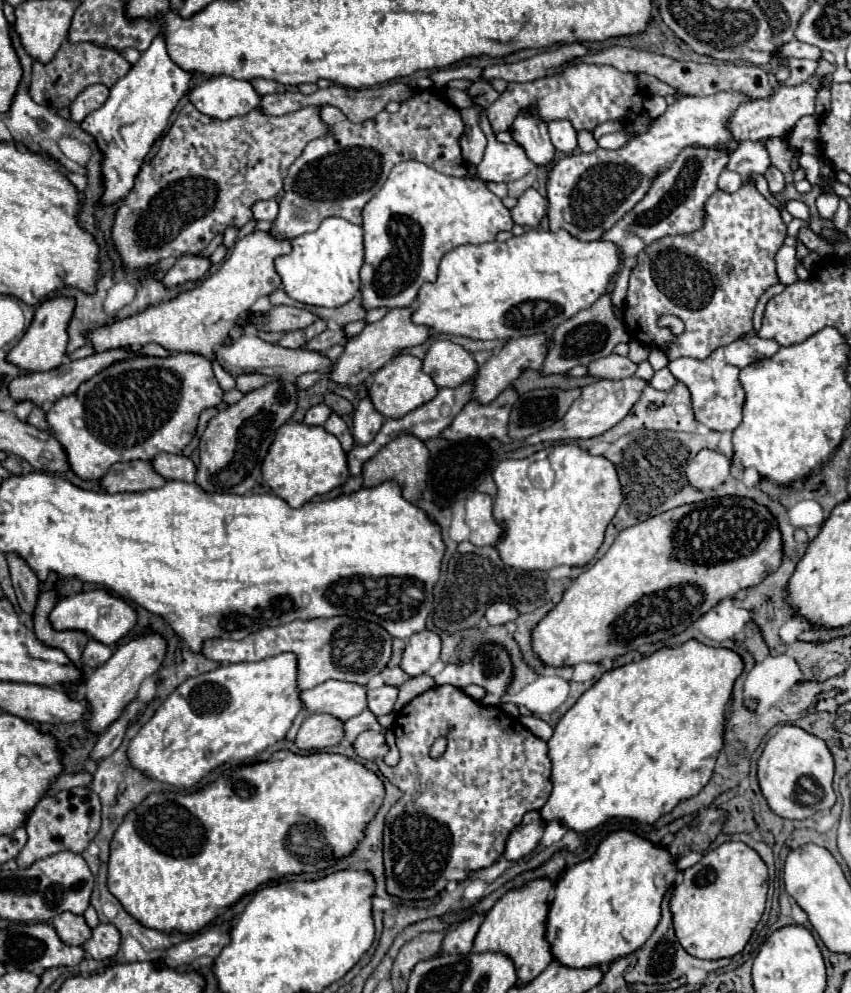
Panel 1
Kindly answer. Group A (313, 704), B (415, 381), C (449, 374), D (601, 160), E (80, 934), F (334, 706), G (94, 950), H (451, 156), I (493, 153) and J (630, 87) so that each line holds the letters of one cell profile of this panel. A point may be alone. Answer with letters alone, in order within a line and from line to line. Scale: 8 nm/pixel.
A F
B
C
D
E
G
H
I
J

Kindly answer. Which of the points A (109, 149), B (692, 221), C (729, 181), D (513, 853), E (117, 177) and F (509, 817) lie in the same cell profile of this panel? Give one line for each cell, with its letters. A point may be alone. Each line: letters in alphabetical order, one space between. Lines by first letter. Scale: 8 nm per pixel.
A E
B
C
D
F

